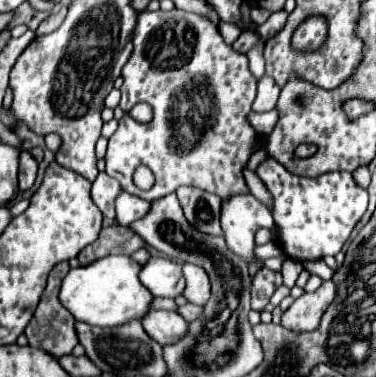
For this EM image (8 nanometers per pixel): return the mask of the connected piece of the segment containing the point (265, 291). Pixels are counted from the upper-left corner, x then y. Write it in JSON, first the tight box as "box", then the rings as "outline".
{"box":[252,267,282,311],"outline":[[[262,267],[256,277],[252,279],[252,309],[262,311],[268,303],[272,293],[282,285],[282,273]]]}

